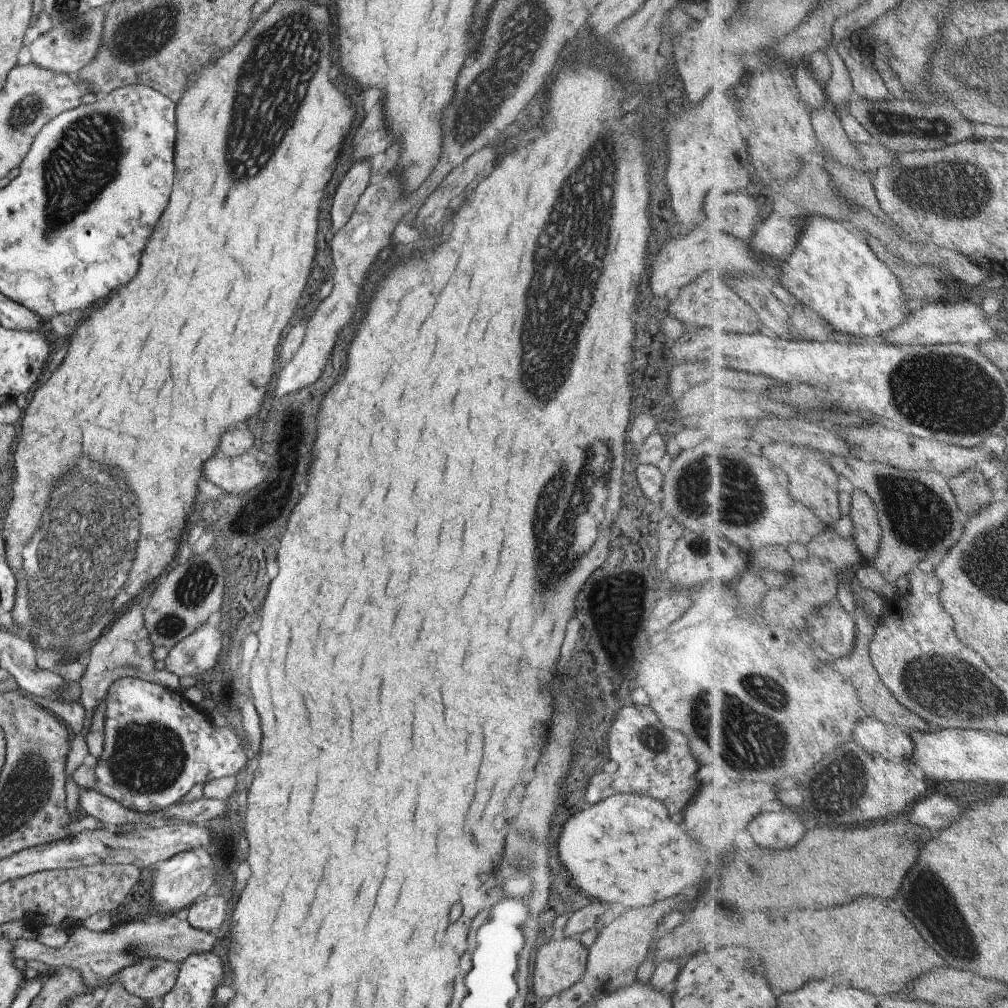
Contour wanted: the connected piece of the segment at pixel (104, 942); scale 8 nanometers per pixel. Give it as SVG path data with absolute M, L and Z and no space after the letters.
M167 914L165 918L157 922L133 921L121 925L113 932L90 931L79 925L76 930L67 937L64 945L52 949L41 945L36 939L14 940L12 959L39 960L50 966L51 970L58 969L63 965L80 972L80 977L92 991L104 983L109 976L124 966L143 960L144 957L160 958L179 963L190 954L196 952L211 952L215 943L215 935L194 929L187 920L182 921L177 917Z

